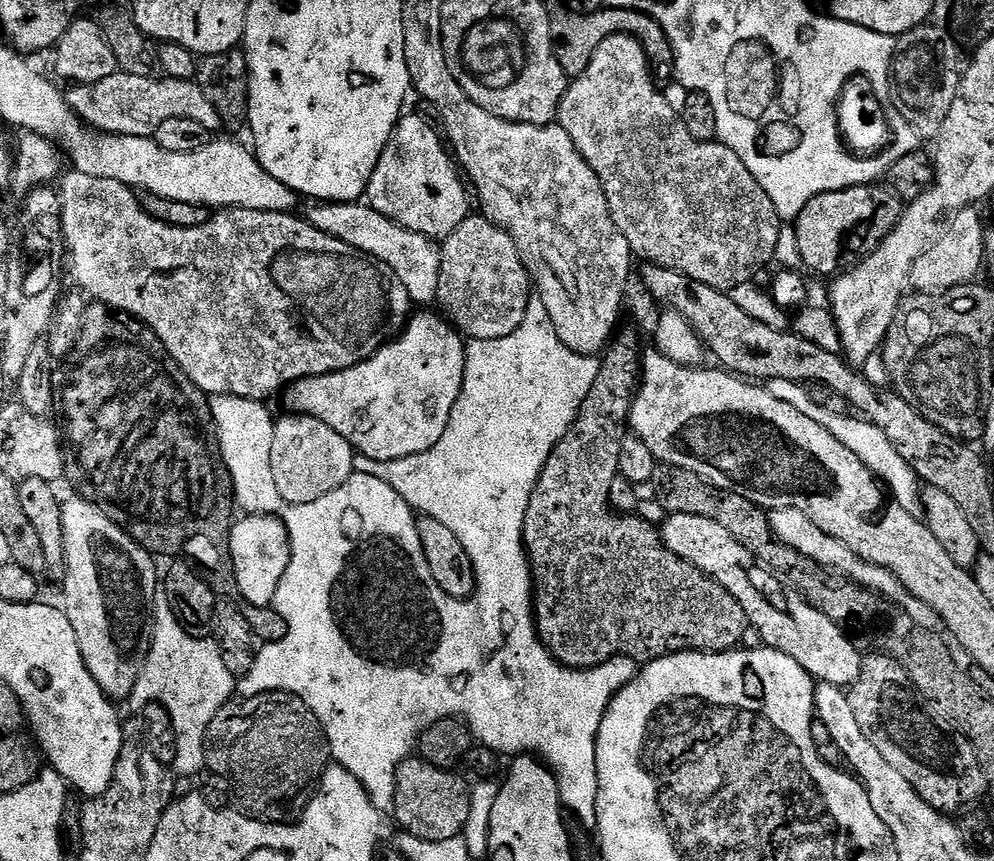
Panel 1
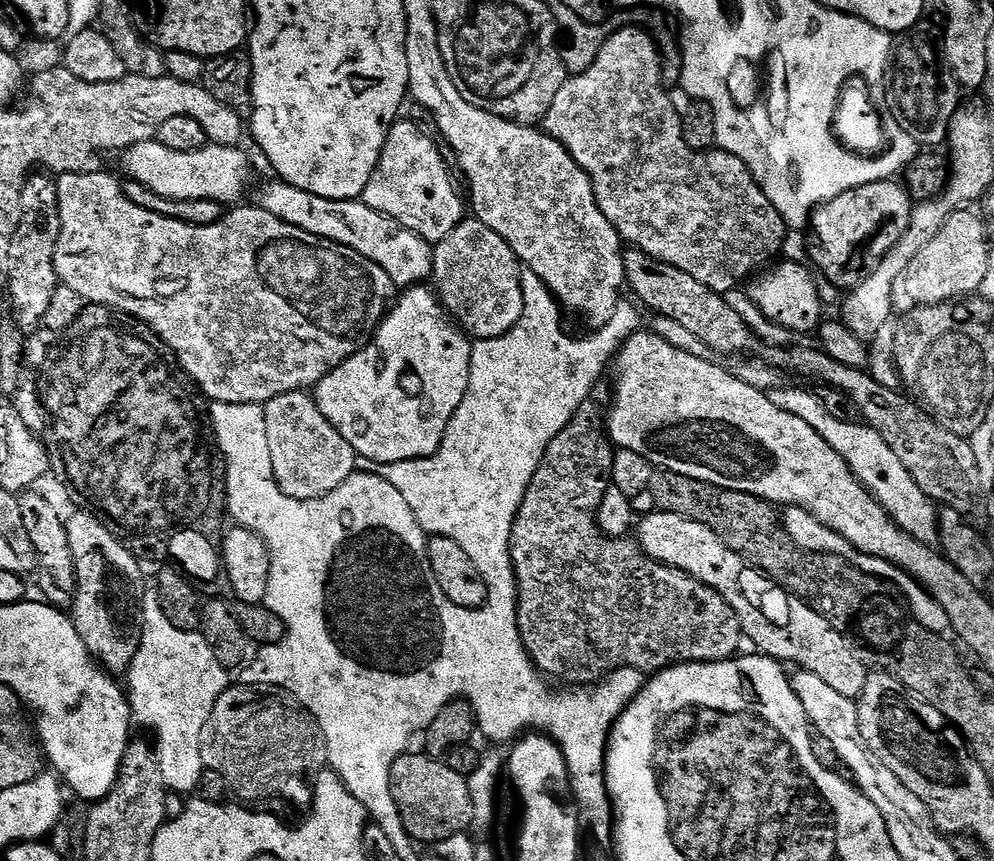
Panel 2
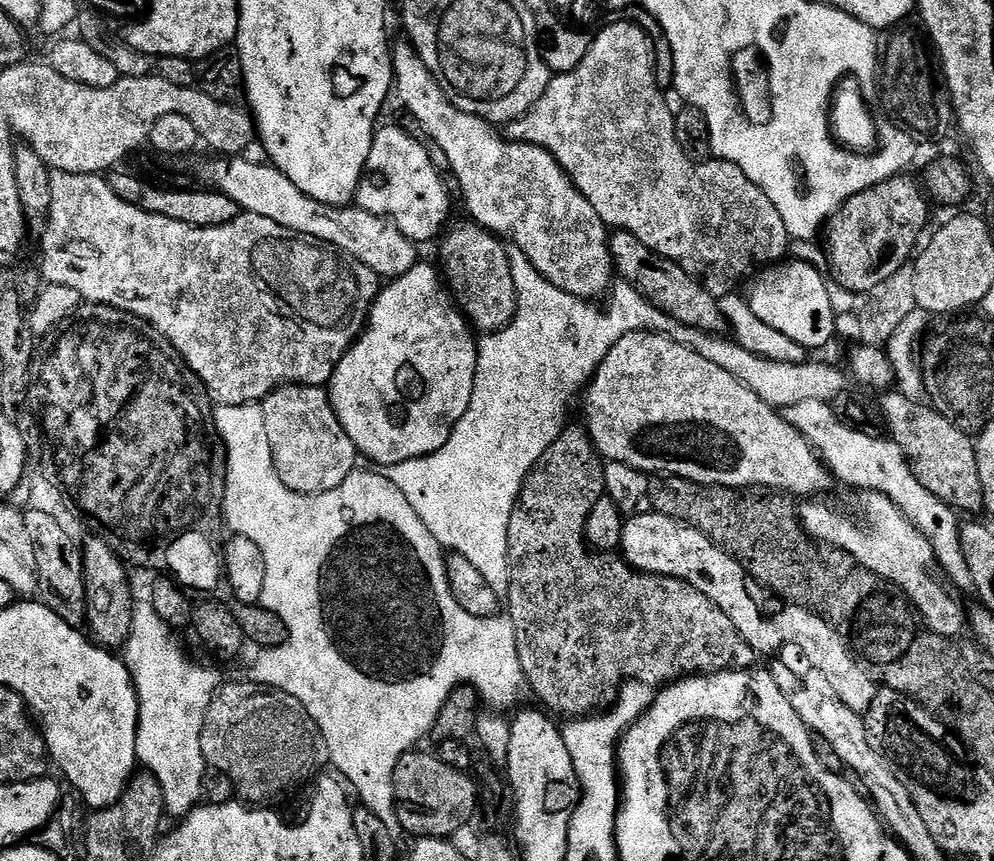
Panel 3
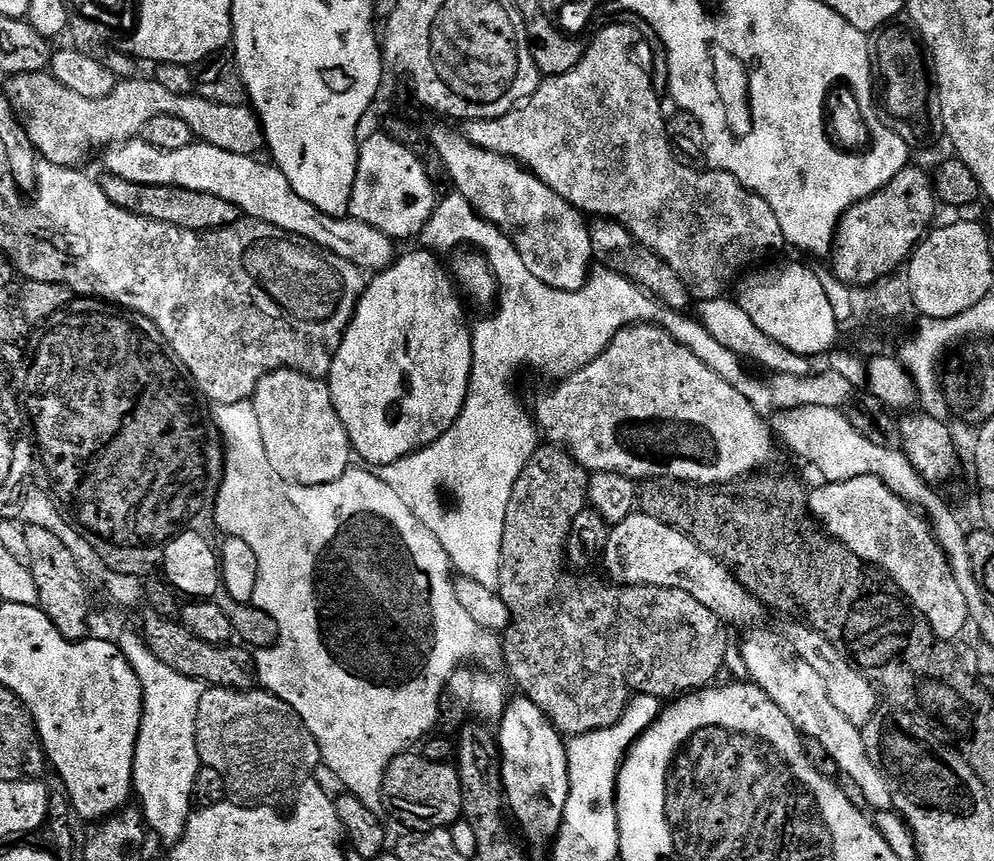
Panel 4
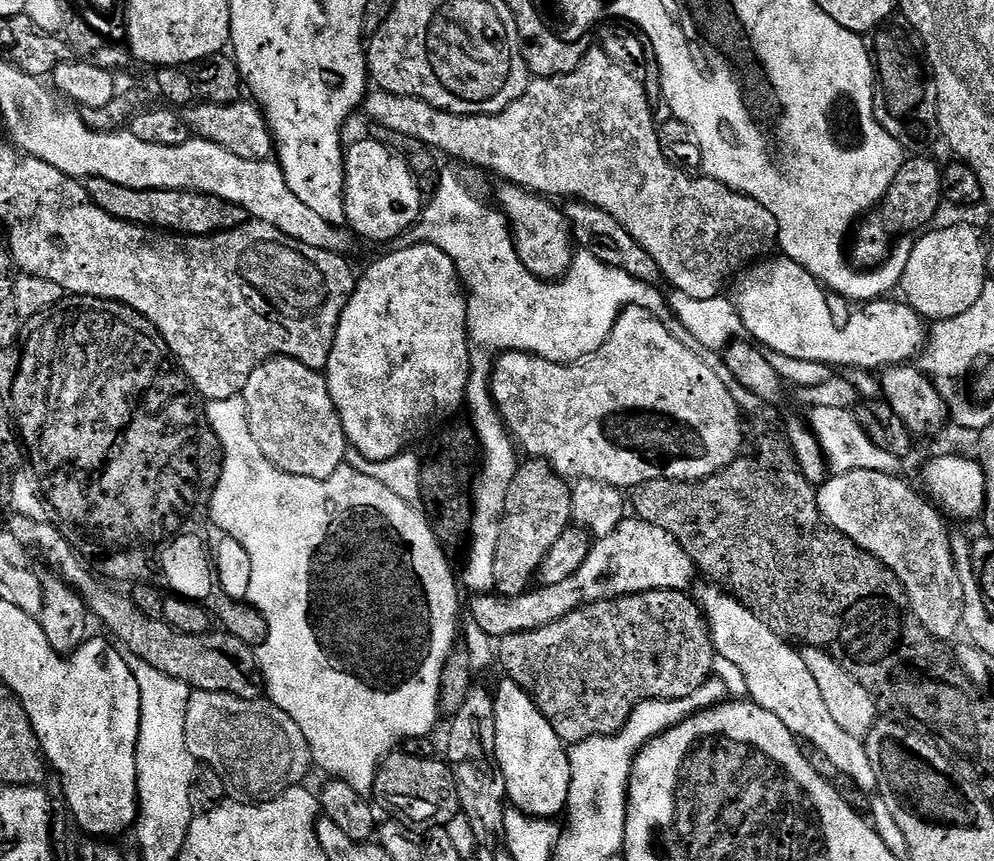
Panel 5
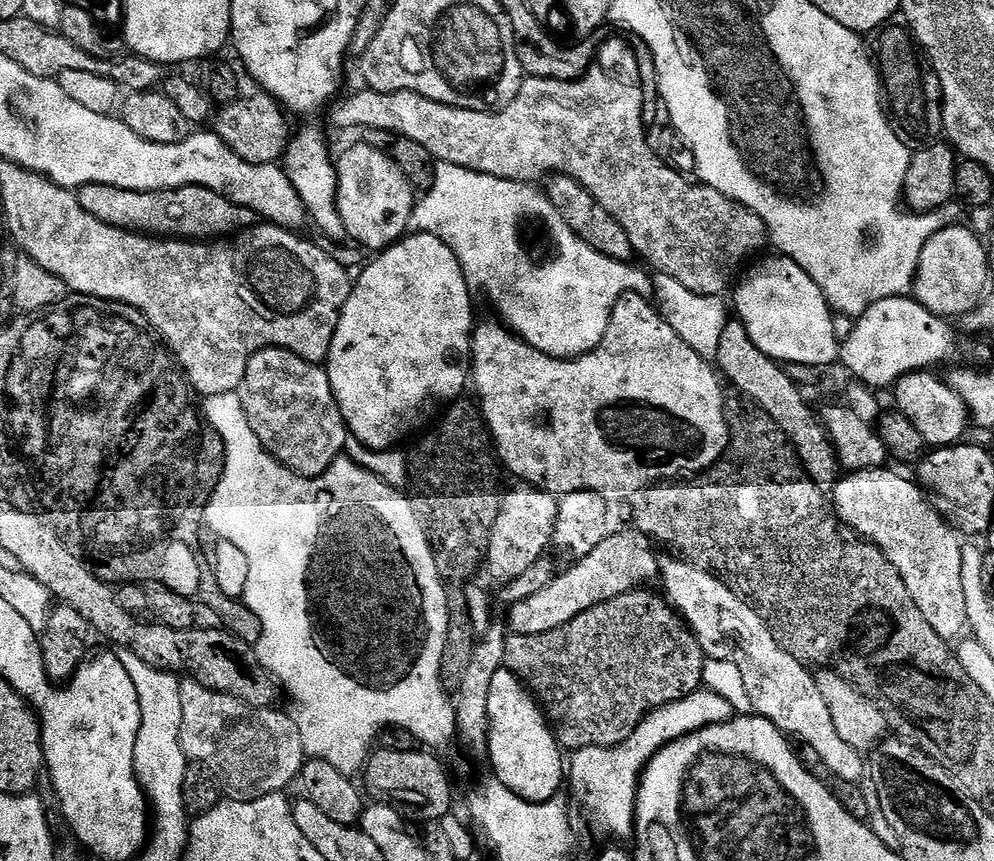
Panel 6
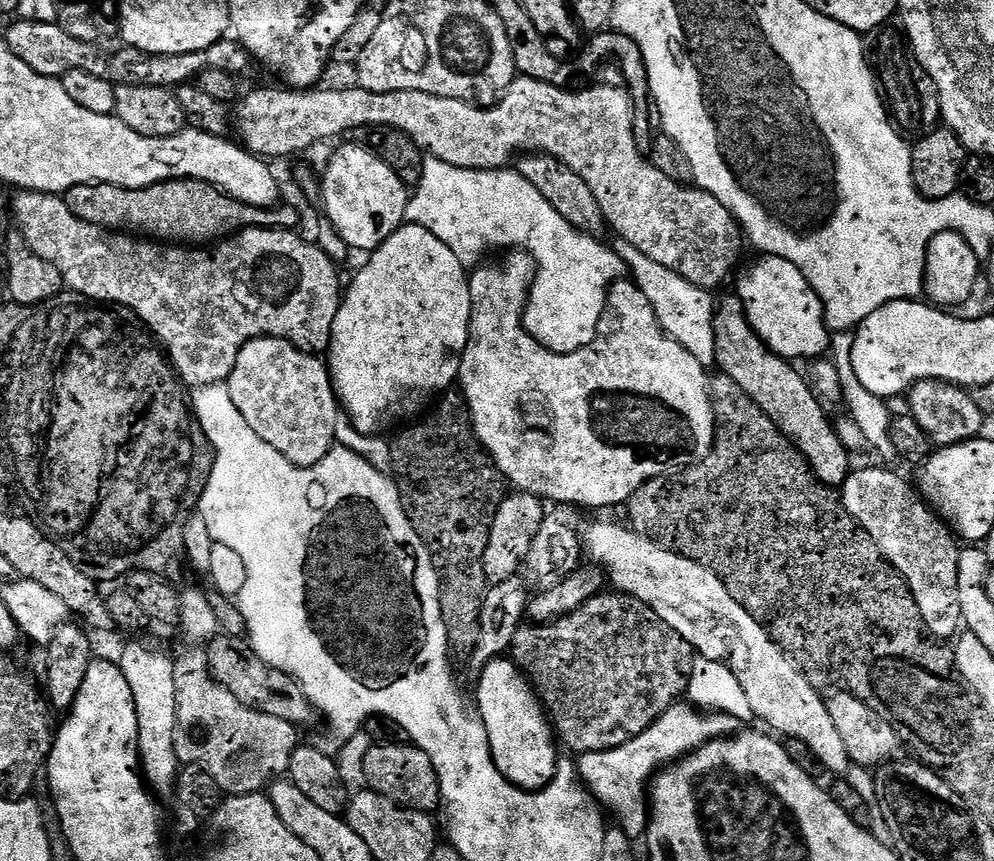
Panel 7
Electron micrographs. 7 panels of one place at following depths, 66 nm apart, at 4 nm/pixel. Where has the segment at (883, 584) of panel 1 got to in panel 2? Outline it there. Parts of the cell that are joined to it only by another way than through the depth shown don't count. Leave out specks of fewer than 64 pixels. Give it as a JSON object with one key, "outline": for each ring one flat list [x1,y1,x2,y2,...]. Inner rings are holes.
{"outline":[[787,505,781,513,781,520,784,523,784,528,790,534,791,540,808,552,834,554,835,556,842,557,844,560,852,562,863,573,868,573,894,585,898,592,900,590,904,594,905,597,903,596,903,599,909,610,909,615,912,615,924,629,938,634,947,633,951,629,949,615,946,614,946,610,943,610,941,604,921,588,907,572,901,571,900,568,897,568,896,565,890,563,888,560,879,559,876,556,864,553,857,553,853,545,846,542,836,531,832,531,826,525,818,523,808,511,802,510,796,505]]}

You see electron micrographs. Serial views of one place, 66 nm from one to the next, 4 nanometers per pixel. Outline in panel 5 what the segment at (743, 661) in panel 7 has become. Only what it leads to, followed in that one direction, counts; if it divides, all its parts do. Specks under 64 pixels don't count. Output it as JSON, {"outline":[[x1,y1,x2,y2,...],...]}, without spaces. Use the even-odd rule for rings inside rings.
{"outline":[[712,587,716,588,704,588,698,595,698,603,712,631,712,644,721,661,736,664,737,670,744,675,747,695,752,703,770,710,770,714,778,714,792,733,805,745,813,744,842,775,849,776,860,788,871,789,874,777,864,740,846,734,846,730,834,722,830,710,826,710,826,702,822,702,818,682,814,674,810,674,803,655,795,652,792,649,795,647,785,642,777,632,770,630,770,626,747,604,737,600,723,587]]}

